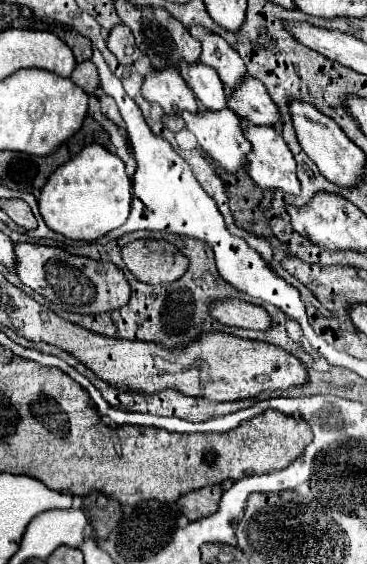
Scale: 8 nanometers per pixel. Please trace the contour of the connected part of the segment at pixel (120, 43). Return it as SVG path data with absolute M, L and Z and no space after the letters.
M121 24L121 26L115 26L109 34L109 40L107 40L107 48L117 56L117 60L121 64L133 64L143 52L137 48L135 44L135 38L131 34L131 30Z

